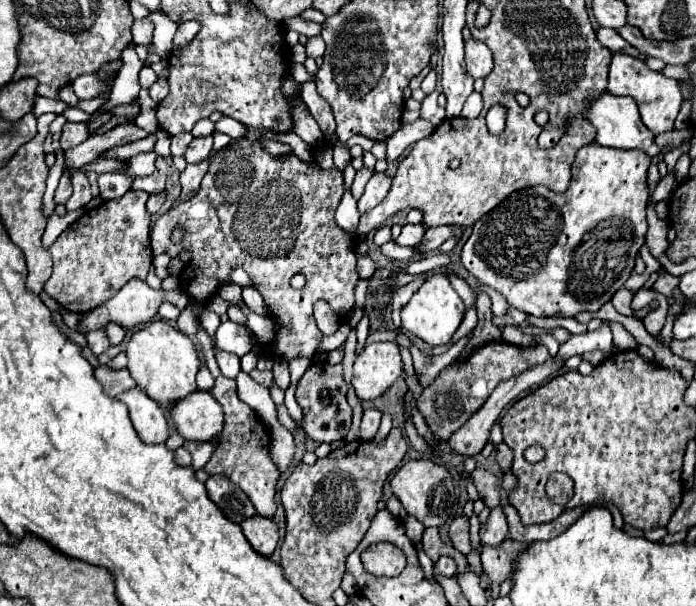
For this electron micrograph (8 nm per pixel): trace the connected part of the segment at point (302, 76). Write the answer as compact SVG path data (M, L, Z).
M291 65L291 77L297 81L297 83L307 83L307 81L313 81L313 75L311 73L307 73L307 69L305 69L305 65Z

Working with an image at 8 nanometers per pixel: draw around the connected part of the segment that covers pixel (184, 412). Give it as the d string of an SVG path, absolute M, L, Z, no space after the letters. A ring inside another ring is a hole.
M195 391L169 411L179 435L187 441L209 441L223 429L223 409L211 393Z

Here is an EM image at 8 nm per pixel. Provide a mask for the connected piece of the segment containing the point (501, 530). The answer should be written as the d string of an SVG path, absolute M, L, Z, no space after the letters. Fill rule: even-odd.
M499 507L491 509L491 515L481 525L479 535L481 535L481 543L489 545L489 547L499 547L507 539L507 535L509 535L507 519L505 519L505 513Z

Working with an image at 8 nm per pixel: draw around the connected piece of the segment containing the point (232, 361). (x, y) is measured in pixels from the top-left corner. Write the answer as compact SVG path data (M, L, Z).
M215 349L215 357L217 357L217 365L221 369L221 373L225 377L237 377L239 371L241 371L241 363L239 363L239 357L233 355L233 353L225 353L225 351L219 351Z

